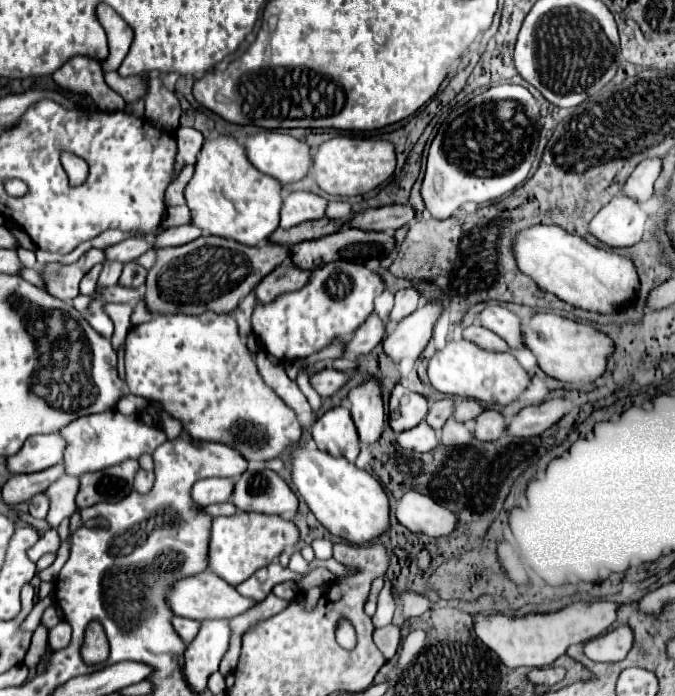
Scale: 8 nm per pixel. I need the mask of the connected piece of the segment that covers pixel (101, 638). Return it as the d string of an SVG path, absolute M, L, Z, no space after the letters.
M91 622L85 632L85 644L83 644L83 660L107 660L109 646L105 632L101 624Z

